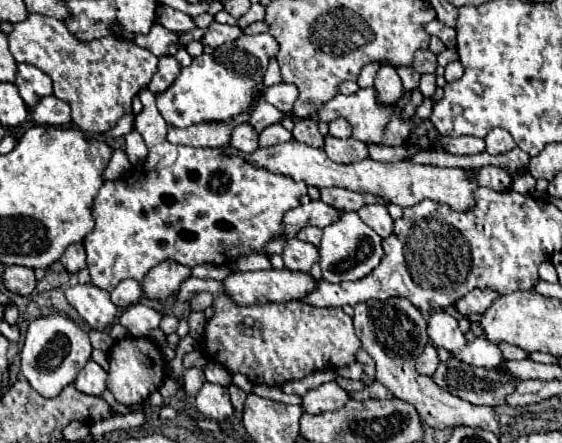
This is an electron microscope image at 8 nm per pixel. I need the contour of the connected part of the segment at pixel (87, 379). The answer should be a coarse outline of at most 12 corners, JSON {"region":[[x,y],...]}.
{"region":[[90,360],[74,386],[100,396],[106,390],[106,372]]}

